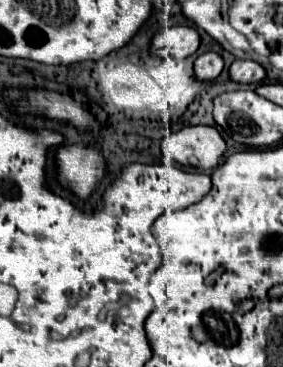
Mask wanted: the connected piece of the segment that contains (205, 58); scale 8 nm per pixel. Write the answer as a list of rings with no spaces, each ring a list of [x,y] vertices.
[[[205,52],[195,60],[195,76],[199,80],[213,80],[223,70],[223,58],[215,52]]]

